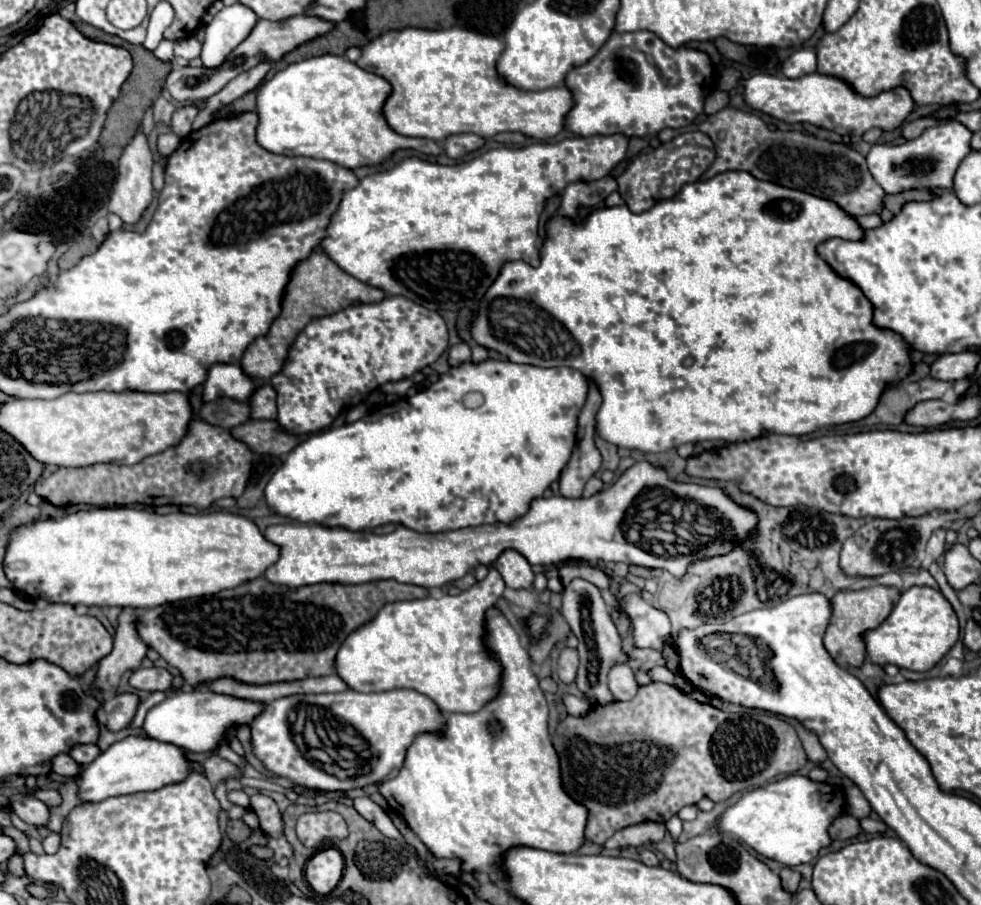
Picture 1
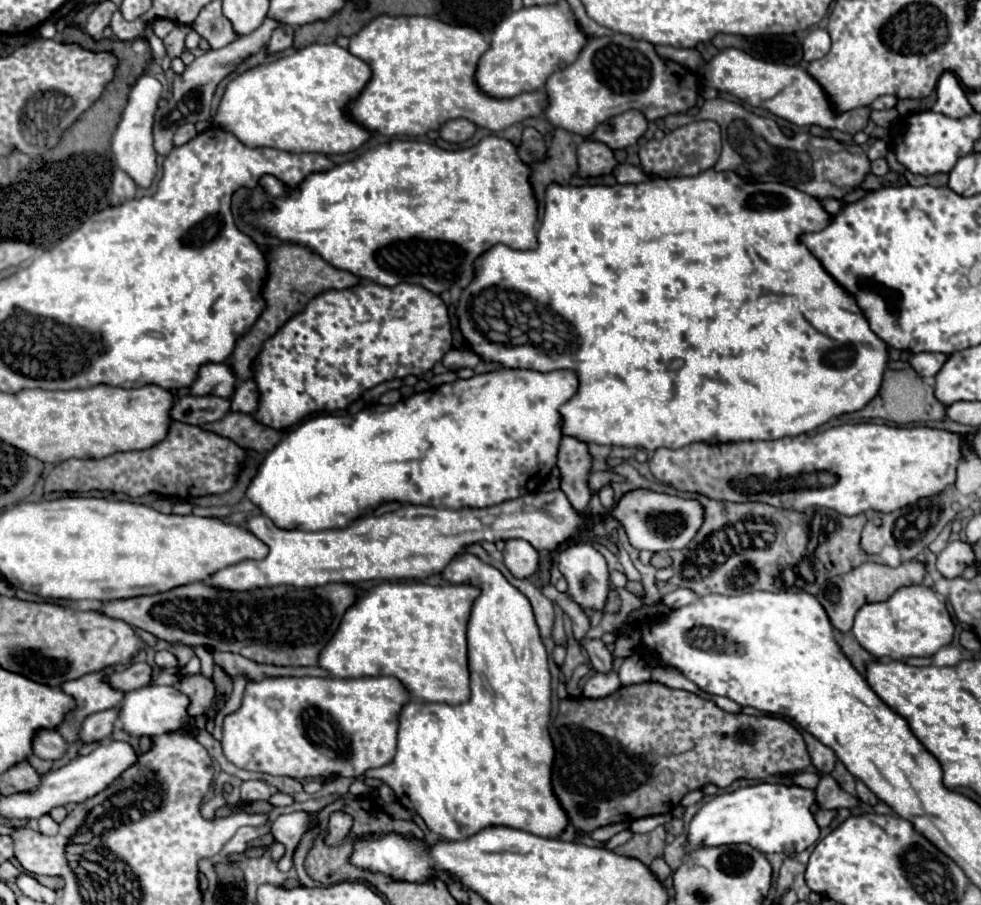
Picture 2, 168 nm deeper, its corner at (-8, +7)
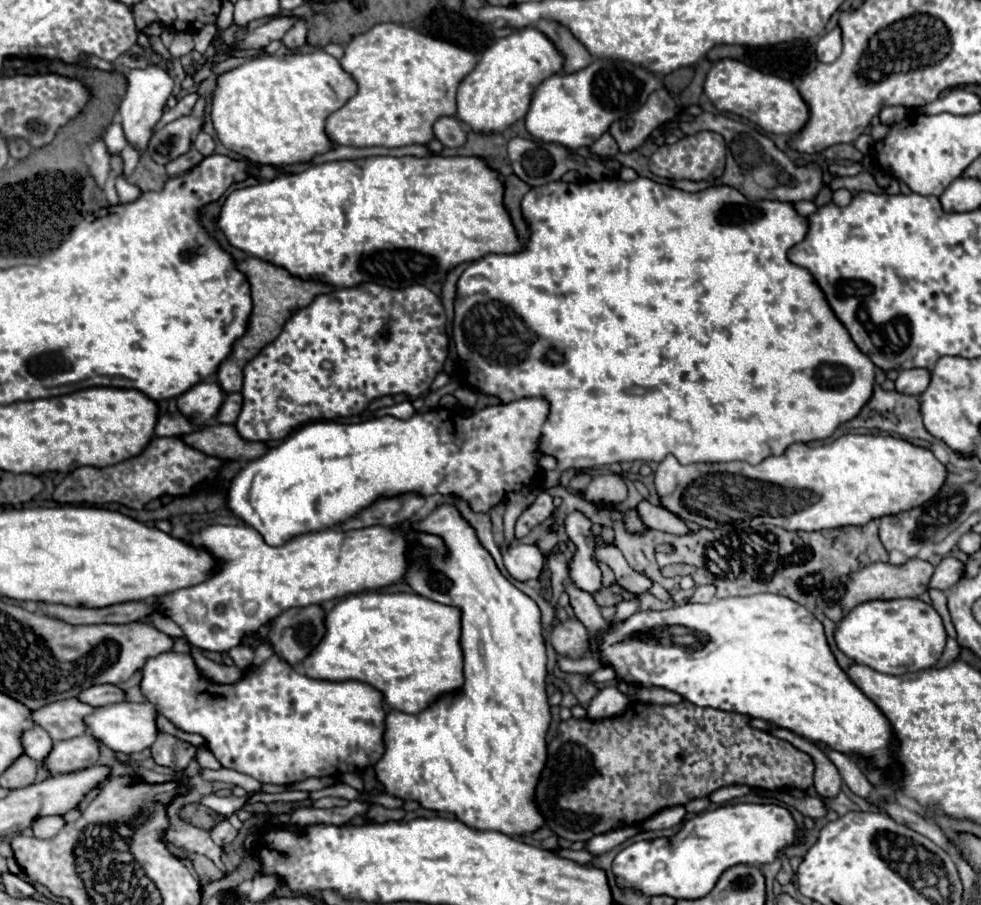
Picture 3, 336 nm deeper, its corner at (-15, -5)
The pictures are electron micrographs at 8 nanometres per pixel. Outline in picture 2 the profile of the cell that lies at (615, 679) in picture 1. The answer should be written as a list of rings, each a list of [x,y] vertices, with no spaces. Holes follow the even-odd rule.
[[[582,640],[582,646],[588,650],[594,672],[600,672],[600,674],[612,672],[614,656],[612,656],[612,652],[608,650],[608,646],[602,640]]]

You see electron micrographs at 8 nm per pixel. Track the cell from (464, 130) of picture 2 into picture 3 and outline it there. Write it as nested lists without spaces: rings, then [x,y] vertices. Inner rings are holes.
[[[443,116],[433,124],[433,134],[435,138],[449,148],[457,148],[463,146],[467,140],[467,134],[463,130],[463,126],[459,124],[459,120],[455,120],[453,116]]]

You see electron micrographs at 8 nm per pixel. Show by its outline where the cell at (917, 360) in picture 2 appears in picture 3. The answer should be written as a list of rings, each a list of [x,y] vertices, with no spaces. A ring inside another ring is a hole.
[[[913,368],[913,370],[899,372],[899,376],[895,380],[895,390],[901,394],[917,396],[927,388],[927,384],[929,384],[929,370]]]

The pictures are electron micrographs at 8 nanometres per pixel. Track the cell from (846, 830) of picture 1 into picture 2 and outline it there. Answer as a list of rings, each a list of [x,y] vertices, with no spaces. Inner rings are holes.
[[[818,808],[814,812],[814,818],[820,828],[829,826],[833,819],[836,817],[836,815],[836,810],[825,810]]]

